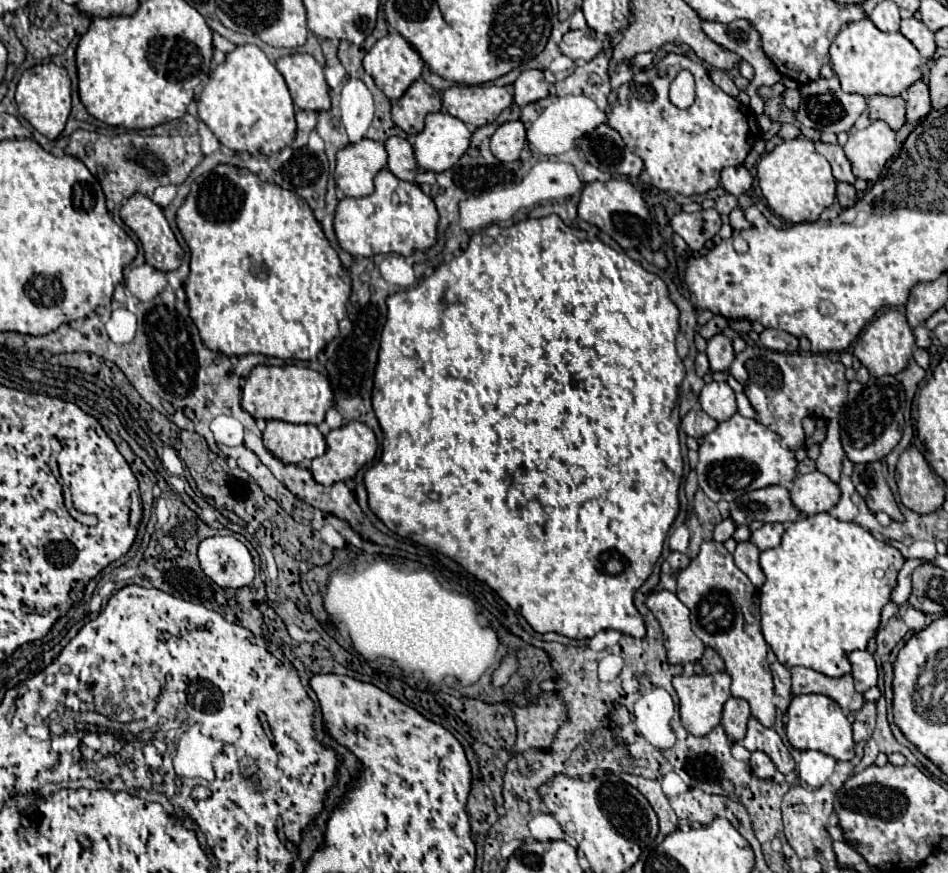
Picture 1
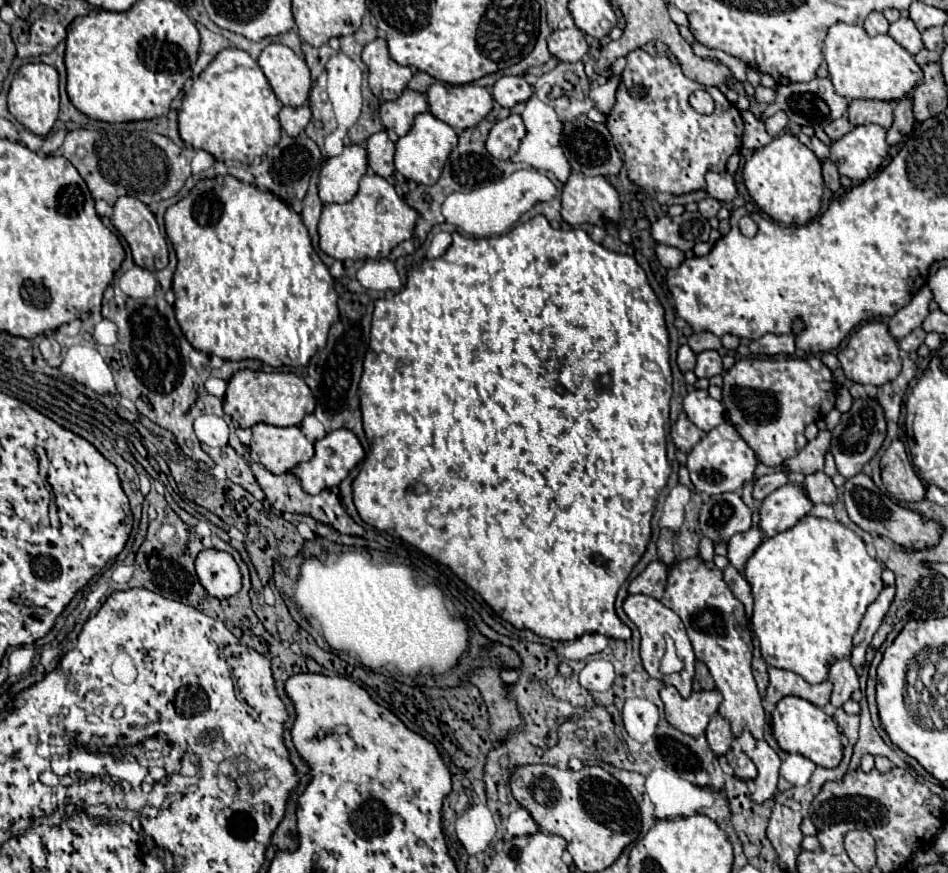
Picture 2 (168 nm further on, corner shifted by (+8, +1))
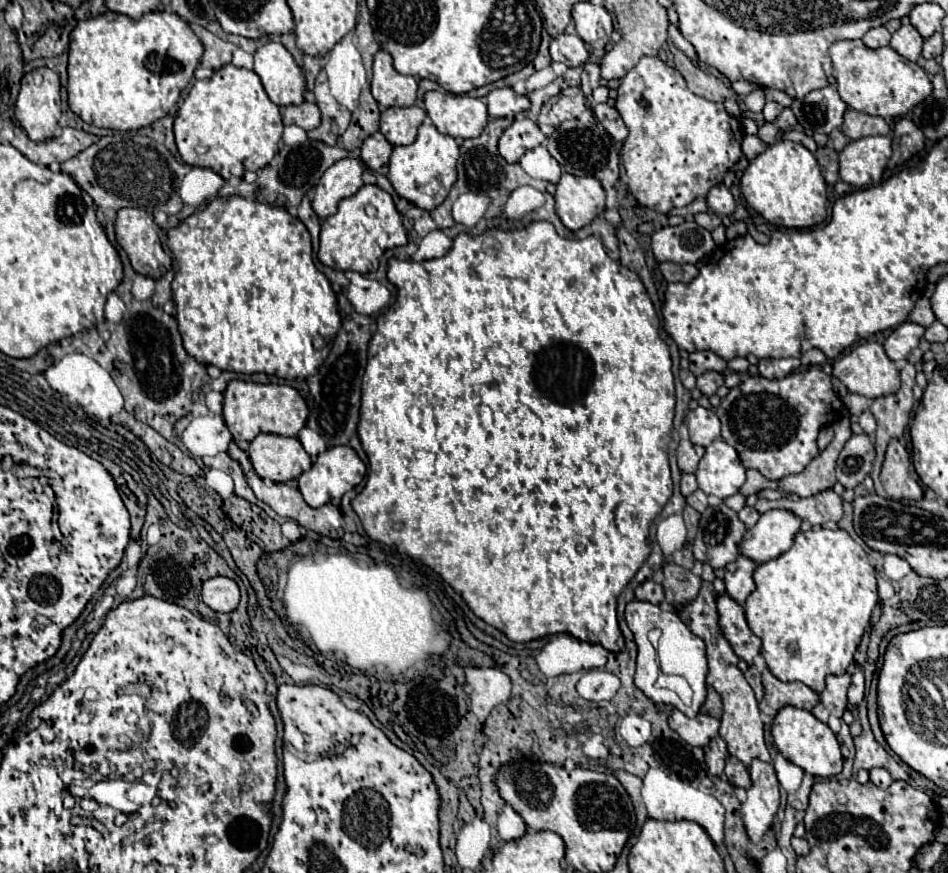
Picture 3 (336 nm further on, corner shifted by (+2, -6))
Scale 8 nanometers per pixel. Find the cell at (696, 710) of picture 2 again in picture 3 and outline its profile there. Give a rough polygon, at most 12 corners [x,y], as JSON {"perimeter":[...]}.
{"perimeter":[[678,709],[668,725],[690,745],[706,747],[718,735],[720,719]]}

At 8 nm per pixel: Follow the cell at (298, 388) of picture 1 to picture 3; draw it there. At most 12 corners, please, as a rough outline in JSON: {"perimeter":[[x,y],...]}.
{"perimeter":[[234,379],[224,423],[236,441],[296,437],[308,405],[290,385]]}

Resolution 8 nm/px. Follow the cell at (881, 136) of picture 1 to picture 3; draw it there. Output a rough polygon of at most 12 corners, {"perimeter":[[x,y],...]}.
{"perimeter":[[862,137],[840,151],[840,177],[854,187],[882,181],[890,137]]}

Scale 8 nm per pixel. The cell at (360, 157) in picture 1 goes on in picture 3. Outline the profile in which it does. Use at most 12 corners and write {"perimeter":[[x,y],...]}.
{"perimeter":[[340,159],[320,179],[312,207],[320,219],[362,185],[364,163]]}

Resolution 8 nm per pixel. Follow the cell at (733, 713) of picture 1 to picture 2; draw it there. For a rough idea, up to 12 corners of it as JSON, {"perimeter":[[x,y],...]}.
{"perimeter":[[712,716],[706,740],[716,756],[728,752],[732,732],[728,720]]}

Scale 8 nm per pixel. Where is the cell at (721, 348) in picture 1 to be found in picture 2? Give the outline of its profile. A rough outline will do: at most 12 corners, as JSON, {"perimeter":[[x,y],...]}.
{"perimeter":[[714,350],[698,354],[696,378],[722,374],[722,358]]}

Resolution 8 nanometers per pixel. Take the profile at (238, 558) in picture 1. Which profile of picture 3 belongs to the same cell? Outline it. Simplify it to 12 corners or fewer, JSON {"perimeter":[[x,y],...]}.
{"perimeter":[[216,575],[202,587],[202,601],[230,613],[238,607],[240,587]]}

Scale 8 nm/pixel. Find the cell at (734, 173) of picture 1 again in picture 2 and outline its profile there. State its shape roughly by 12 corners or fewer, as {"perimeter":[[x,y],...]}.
{"perimeter":[[708,172],[706,192],[720,202],[736,196],[734,178],[728,172]]}

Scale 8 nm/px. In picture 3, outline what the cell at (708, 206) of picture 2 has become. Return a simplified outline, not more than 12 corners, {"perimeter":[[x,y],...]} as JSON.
{"perimeter":[[714,211],[696,213],[698,225],[708,231],[716,229],[722,221]]}

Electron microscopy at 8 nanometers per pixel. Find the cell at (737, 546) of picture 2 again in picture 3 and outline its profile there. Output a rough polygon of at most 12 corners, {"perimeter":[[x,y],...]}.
{"perimeter":[[740,555],[726,565],[726,593],[744,603],[754,591],[756,561]]}

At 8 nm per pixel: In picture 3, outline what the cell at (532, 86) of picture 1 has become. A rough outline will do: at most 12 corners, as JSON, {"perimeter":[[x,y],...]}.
{"perimeter":[[512,87],[490,91],[490,117],[514,117],[530,109],[530,99]]}

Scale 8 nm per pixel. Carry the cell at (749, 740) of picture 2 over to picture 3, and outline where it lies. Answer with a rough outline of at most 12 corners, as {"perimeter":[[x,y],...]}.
{"perimeter":[[750,763],[752,787],[742,803],[758,843],[780,807],[774,763]]}

